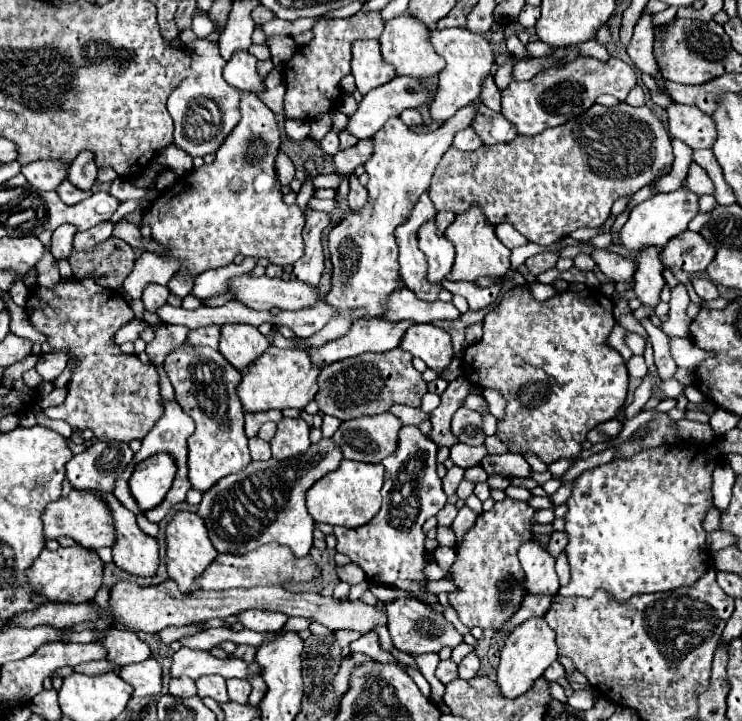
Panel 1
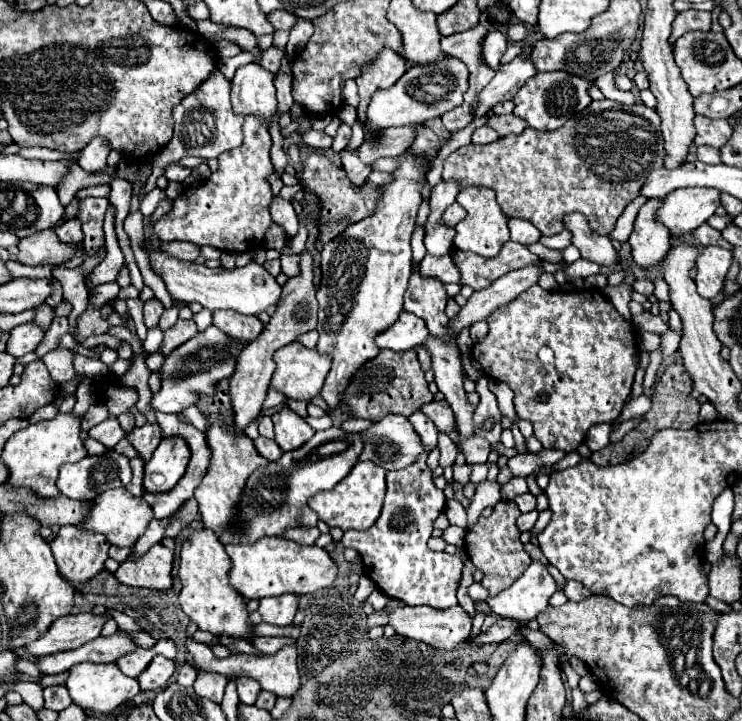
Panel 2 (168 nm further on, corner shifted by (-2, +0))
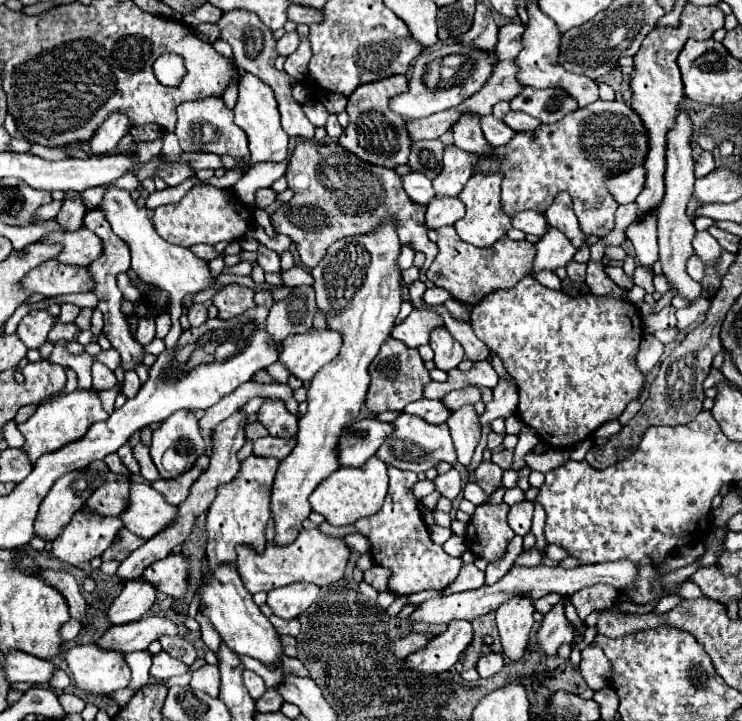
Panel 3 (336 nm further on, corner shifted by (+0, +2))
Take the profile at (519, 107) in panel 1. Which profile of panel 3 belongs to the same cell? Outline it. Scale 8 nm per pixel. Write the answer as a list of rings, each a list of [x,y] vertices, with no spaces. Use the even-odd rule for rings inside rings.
[[[525,87],[523,93],[511,99],[513,111],[523,111],[541,123],[557,123],[569,111],[575,111],[579,105],[565,93],[565,89],[549,87],[549,89],[533,89]]]

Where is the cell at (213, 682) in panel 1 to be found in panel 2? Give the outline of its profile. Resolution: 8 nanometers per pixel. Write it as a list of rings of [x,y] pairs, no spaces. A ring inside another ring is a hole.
[[[199,671],[193,689],[199,697],[207,697],[215,703],[221,703],[223,699],[223,691],[227,685],[227,677],[221,673],[211,673],[211,671]]]

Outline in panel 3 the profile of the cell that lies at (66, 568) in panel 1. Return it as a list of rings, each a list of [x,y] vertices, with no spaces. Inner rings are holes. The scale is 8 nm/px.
[[[77,511],[61,531],[61,537],[53,541],[51,555],[67,565],[89,563],[91,559],[101,557],[121,525],[119,517],[97,517],[87,511]]]

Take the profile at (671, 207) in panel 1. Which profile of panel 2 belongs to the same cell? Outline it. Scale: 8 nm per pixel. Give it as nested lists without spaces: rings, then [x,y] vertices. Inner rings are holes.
[[[711,187],[675,189],[663,199],[657,219],[669,227],[671,235],[685,235],[705,223],[721,205],[719,191]]]

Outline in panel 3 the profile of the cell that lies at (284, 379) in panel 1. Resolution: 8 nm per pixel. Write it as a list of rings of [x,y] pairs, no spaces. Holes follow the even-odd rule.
[[[309,329],[303,335],[289,335],[281,343],[279,363],[301,381],[311,381],[315,373],[333,361],[341,349],[341,335],[329,329]]]

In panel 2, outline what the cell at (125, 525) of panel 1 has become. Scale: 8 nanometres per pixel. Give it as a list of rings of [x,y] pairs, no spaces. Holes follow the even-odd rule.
[[[157,543],[149,549],[145,557],[127,559],[115,571],[115,577],[129,587],[147,587],[157,591],[167,591],[173,585],[171,569],[173,569],[175,553],[165,545]]]

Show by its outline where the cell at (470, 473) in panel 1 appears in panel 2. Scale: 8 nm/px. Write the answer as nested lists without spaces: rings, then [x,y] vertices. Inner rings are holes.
[[[471,437],[471,439],[461,439],[461,447],[463,447],[463,453],[469,461],[469,465],[475,465],[475,463],[487,463],[487,455],[491,451],[491,443],[483,437]]]

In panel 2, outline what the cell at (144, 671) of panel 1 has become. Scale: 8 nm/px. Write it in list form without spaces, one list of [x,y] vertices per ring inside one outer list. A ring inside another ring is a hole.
[[[155,655],[151,665],[147,667],[147,671],[143,671],[143,677],[139,677],[137,681],[139,681],[143,691],[161,689],[167,685],[173,671],[175,671],[175,661],[163,657],[163,655]]]

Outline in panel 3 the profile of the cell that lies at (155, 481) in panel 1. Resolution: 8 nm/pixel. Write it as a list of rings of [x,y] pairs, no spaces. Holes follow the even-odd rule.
[[[177,411],[171,417],[167,417],[163,421],[163,425],[159,429],[153,431],[153,441],[151,441],[151,459],[155,463],[155,467],[159,469],[161,479],[173,479],[181,473],[185,473],[187,469],[193,467],[195,459],[205,451],[205,441],[197,429],[197,419],[189,413],[189,411]],[[177,443],[187,445],[187,451],[179,449],[181,459],[181,469],[177,471],[167,471],[163,467],[163,455],[167,451],[177,451]]]

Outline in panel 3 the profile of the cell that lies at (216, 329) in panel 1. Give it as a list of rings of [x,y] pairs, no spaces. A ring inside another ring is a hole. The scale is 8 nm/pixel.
[[[127,371],[125,379],[123,379],[123,393],[131,399],[137,395],[141,387],[140,379],[135,371]]]

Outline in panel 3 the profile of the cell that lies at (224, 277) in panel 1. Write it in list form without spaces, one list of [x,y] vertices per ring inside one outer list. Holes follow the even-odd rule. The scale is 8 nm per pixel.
[[[159,313],[159,315],[155,317],[155,323],[157,323],[157,337],[163,339],[163,337],[169,333],[169,329],[171,329],[169,313]]]

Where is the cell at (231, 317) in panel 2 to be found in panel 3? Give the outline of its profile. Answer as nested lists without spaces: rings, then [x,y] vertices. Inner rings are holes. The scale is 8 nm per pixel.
[[[225,285],[225,289],[221,289],[217,297],[213,297],[213,305],[219,309],[219,319],[233,319],[245,313],[249,307],[255,307],[253,295],[255,293],[249,287]]]

